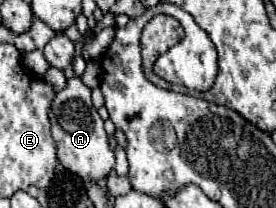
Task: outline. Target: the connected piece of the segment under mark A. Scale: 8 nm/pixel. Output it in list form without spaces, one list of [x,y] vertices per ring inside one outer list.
[[[70,77],[66,87],[56,91],[50,111],[50,133],[58,149],[58,161],[66,171],[78,175],[84,183],[100,181],[114,169],[114,151],[108,143],[104,131],[104,121],[100,119],[96,107],[92,105],[92,91],[86,87],[80,77]]]

